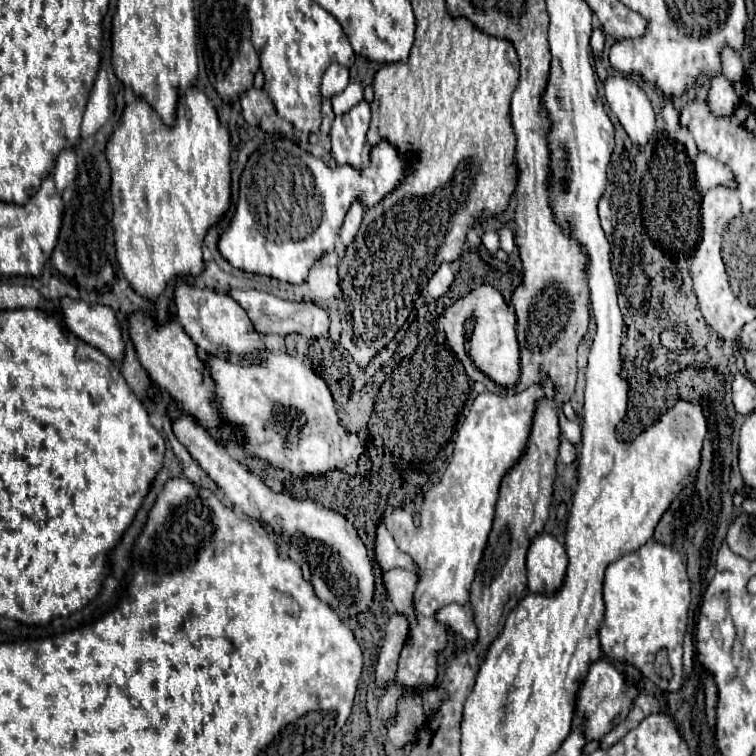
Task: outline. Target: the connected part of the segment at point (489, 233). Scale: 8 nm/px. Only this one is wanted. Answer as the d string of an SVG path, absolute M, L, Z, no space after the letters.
M483 228L483 230L481 230L481 244L483 244L491 254L497 252L497 248L499 248L499 236L497 236L497 232L491 230L491 228Z

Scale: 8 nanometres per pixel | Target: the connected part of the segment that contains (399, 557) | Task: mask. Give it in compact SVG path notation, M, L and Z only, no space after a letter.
M379 524L377 528L377 540L375 540L375 560L381 566L381 570L391 570L391 568L407 568L411 572L415 572L415 564L413 560L401 552L393 540L393 536L389 534L389 530Z

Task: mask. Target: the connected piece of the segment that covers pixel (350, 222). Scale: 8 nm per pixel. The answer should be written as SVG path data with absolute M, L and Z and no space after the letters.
M355 200L355 202L351 204L351 208L349 208L347 216L345 216L343 226L341 226L341 240L345 242L345 246L347 246L347 244L351 244L353 236L357 234L359 224L361 224L361 218L363 218L363 206L361 206L361 202L359 202L359 200Z

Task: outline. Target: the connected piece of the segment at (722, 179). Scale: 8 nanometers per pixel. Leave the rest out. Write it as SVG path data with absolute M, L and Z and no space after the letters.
M699 152L697 160L695 160L695 176L697 176L697 188L699 192L707 192L713 186L729 186L729 188L737 188L735 182L735 174L731 172L731 168L719 160L715 160L713 156Z

